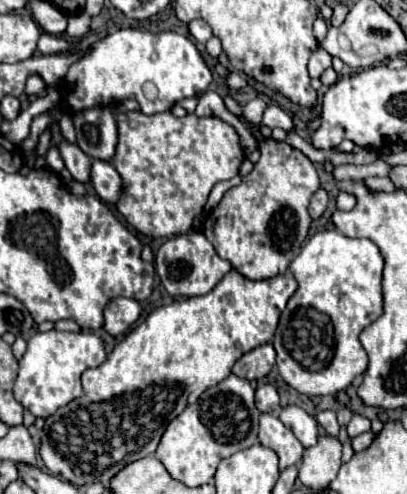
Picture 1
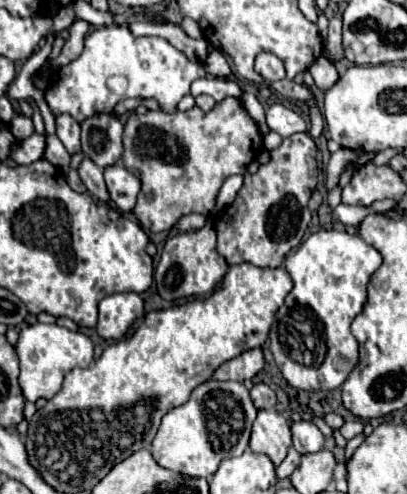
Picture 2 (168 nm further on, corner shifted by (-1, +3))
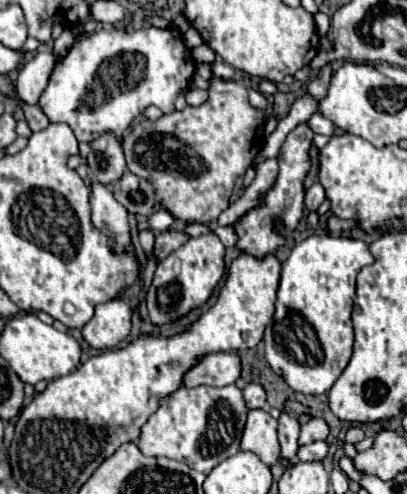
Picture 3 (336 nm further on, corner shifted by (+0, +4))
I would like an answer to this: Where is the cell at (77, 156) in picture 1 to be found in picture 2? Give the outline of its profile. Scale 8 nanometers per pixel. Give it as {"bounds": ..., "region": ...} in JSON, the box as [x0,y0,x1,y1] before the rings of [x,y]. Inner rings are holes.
{"bounds":[79,158,109,202],"region":[[[83,158],[81,166],[79,166],[79,174],[81,174],[81,180],[87,186],[87,190],[97,200],[109,202],[109,192],[105,186],[105,180],[103,180],[103,170],[95,162],[89,162],[89,158]]]}

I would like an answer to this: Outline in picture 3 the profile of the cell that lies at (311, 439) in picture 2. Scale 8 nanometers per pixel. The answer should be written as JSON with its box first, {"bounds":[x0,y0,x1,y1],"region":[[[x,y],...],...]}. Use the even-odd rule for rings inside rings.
{"bounds":[298,441,328,461],"region":[[[314,441],[298,449],[298,459],[300,461],[320,461],[326,457],[326,453],[328,453],[326,441]]]}

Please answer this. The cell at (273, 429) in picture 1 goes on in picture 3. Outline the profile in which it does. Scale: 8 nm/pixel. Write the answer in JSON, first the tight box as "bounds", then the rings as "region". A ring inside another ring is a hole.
{"bounds":[240,409,280,467],"region":[[[264,409],[250,411],[240,447],[242,451],[256,453],[268,467],[274,465],[280,457],[278,421]]]}

